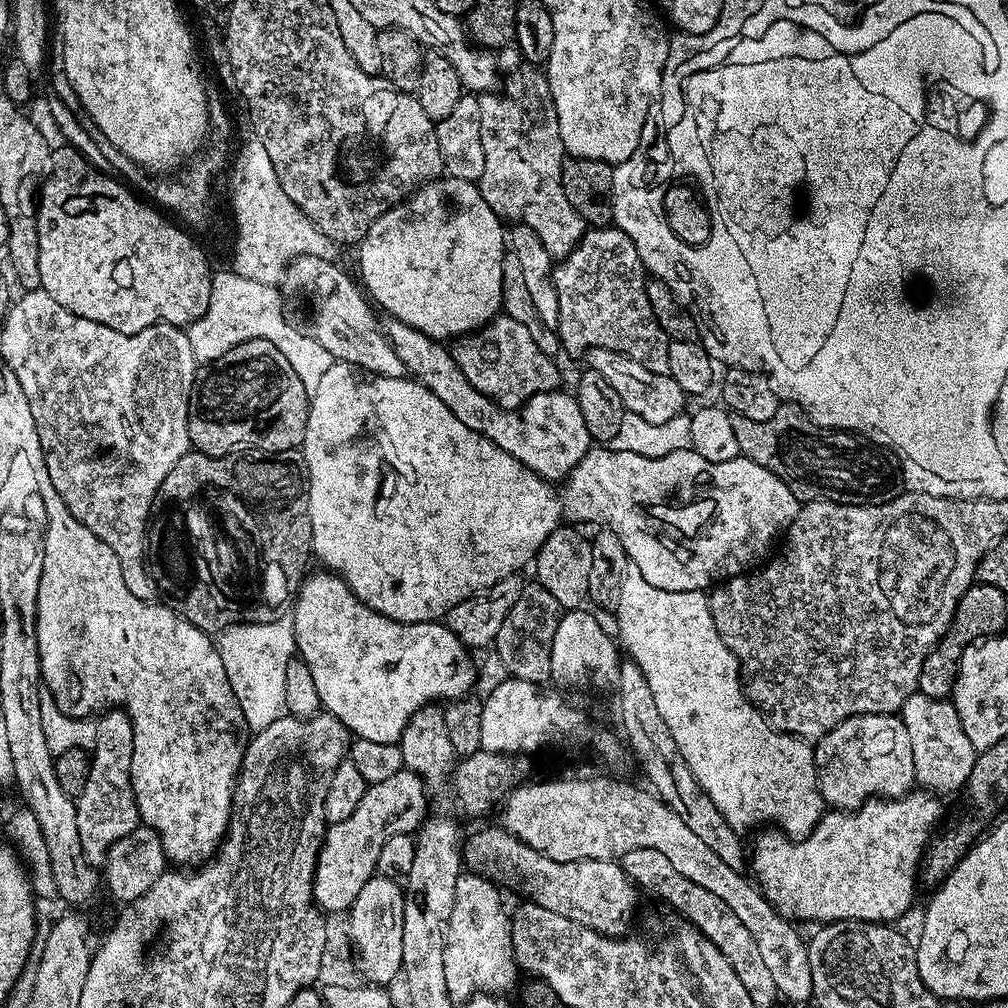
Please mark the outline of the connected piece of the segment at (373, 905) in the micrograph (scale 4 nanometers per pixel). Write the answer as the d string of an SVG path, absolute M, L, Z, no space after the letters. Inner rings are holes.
M379 874L371 876L358 890L349 911L348 938L354 949L356 967L369 985L388 986L402 972L402 918L404 917L404 888Z

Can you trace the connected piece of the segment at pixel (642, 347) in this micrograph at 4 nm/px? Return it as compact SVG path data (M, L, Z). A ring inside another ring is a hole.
M589 227L577 246L553 270L558 292L558 322L554 329L568 352L587 353L589 348L621 352L654 374L668 375L669 338L658 326L648 297L648 280L634 242L622 229Z

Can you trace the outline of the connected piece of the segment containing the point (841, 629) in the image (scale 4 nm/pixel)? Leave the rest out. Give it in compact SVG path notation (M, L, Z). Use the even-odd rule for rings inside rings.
M916 492L901 494L885 504L839 504L833 500L809 500L801 507L797 516L786 529L783 537L784 549L765 566L761 572L749 571L739 576L729 576L719 586L711 589L708 597L710 614L714 618L714 627L718 629L718 638L726 642L726 646L734 654L734 658L740 664L740 679L744 685L744 692L748 695L748 701L763 714L765 720L776 729L777 732L789 736L799 736L809 742L826 735L834 730L842 721L854 715L886 715L899 713L900 708L917 691L916 683L918 674L922 670L922 662L930 654L930 650L936 647L936 643L952 625L952 619L956 613L953 604L942 604L940 616L932 620L928 626L916 626L906 628L898 622L894 616L894 606L888 600L886 592L882 592L882 542L888 534L894 520L904 514L908 508L916 506Z

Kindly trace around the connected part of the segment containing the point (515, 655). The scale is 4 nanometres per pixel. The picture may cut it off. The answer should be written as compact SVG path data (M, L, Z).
M537 582L525 583L522 594L518 594L518 602L510 606L510 614L506 614L506 622L502 622L502 630L498 630L494 641L494 651L506 662L509 677L541 686L551 681L550 650L561 615L562 609L549 590Z

